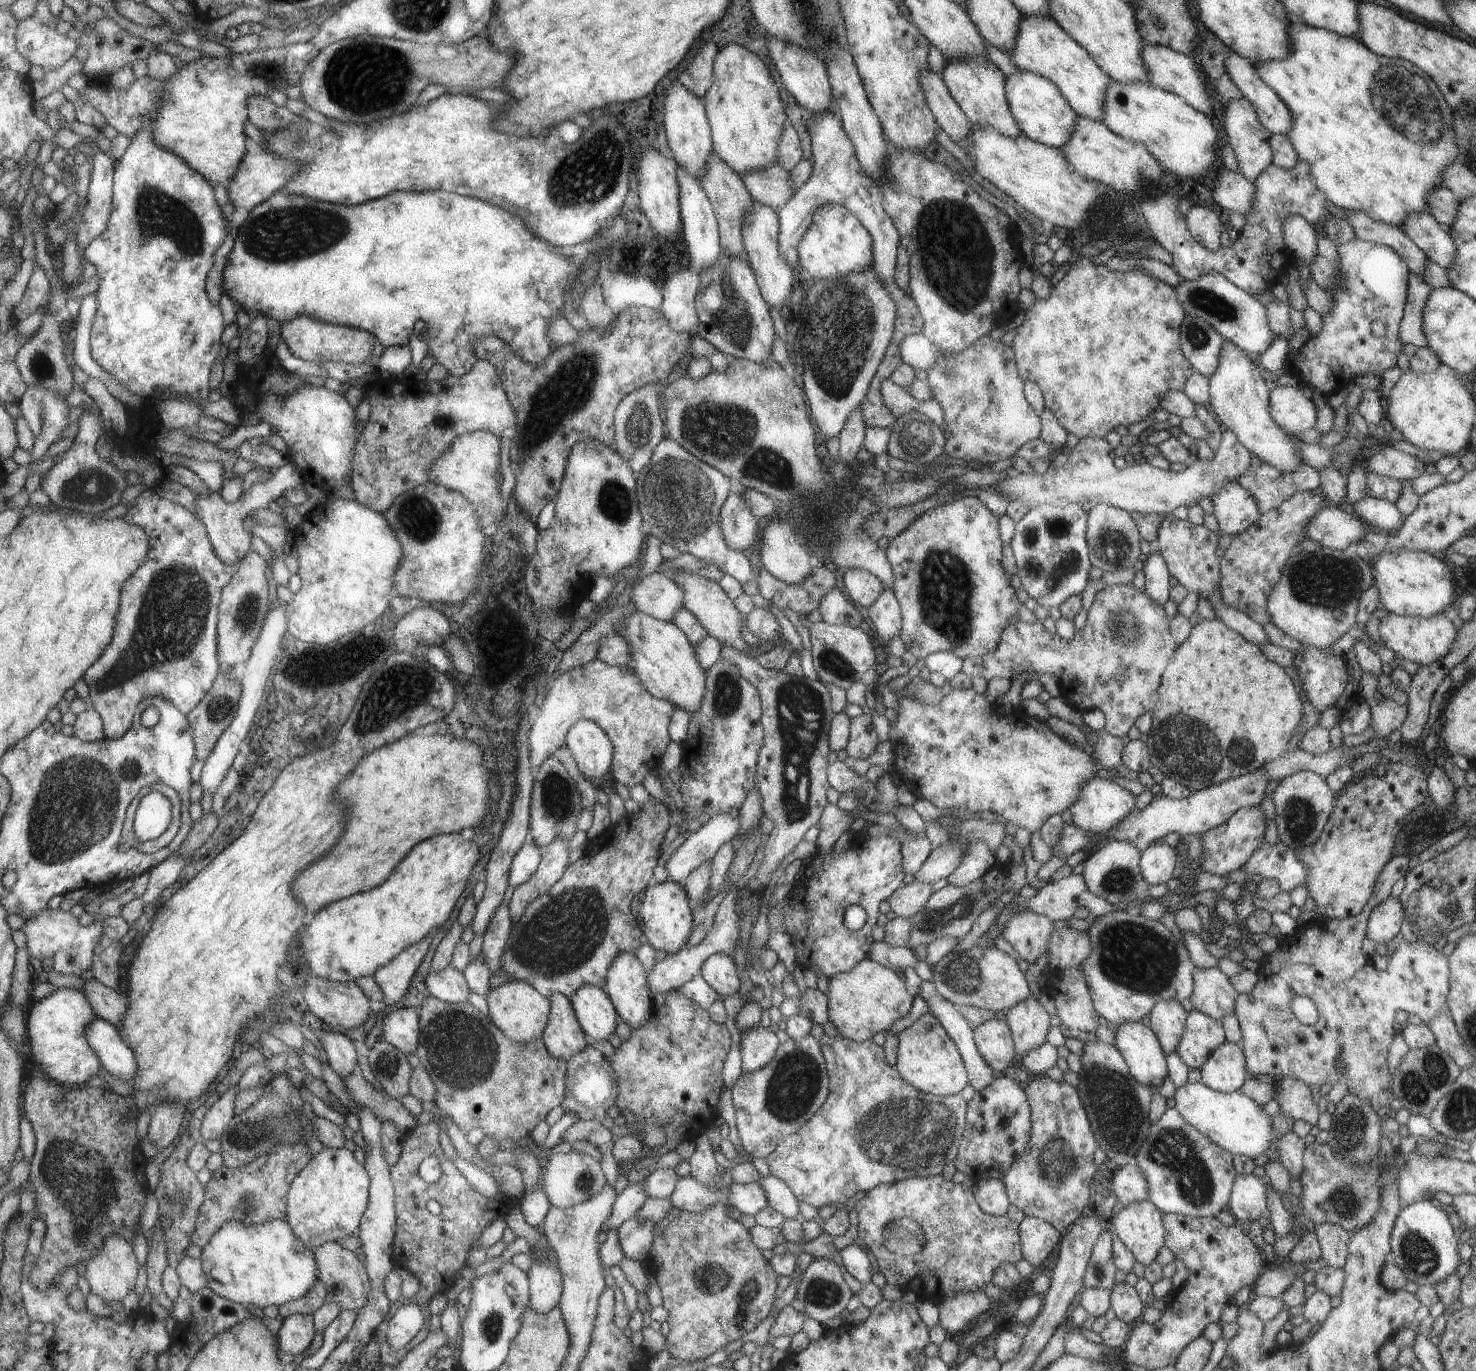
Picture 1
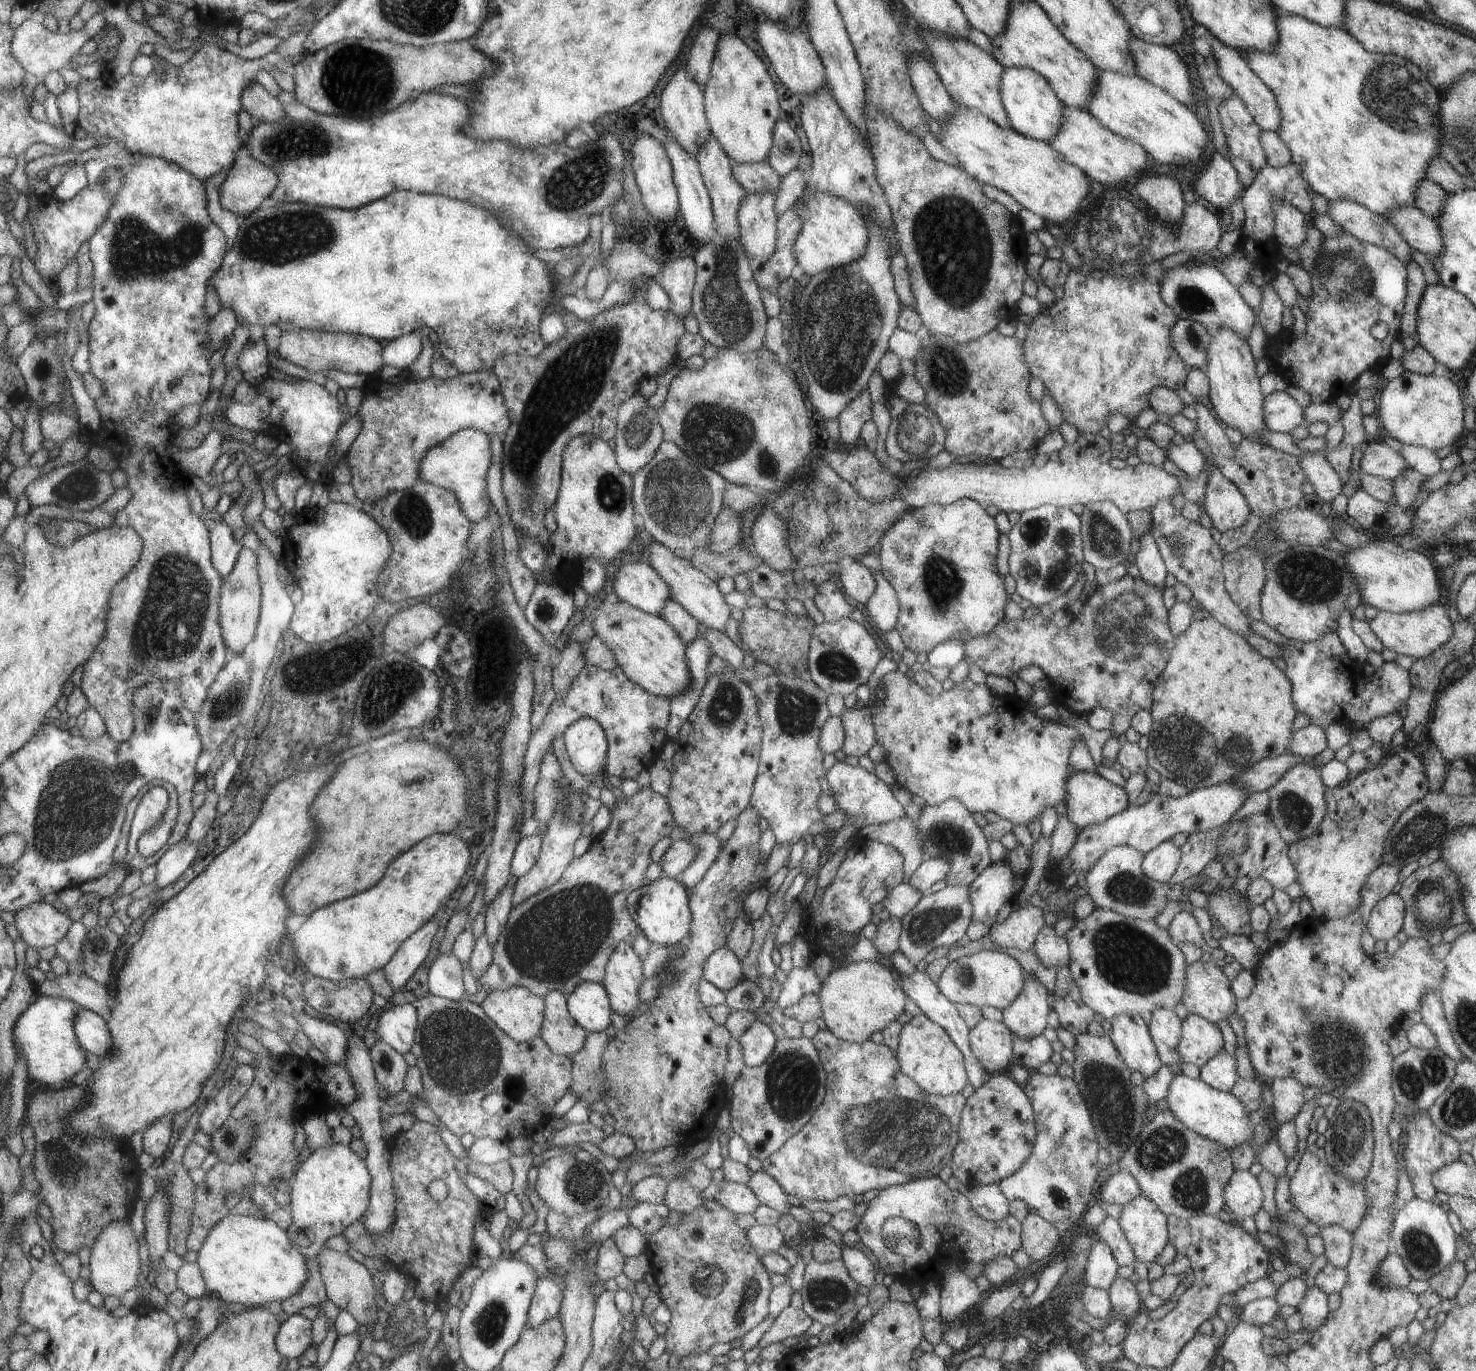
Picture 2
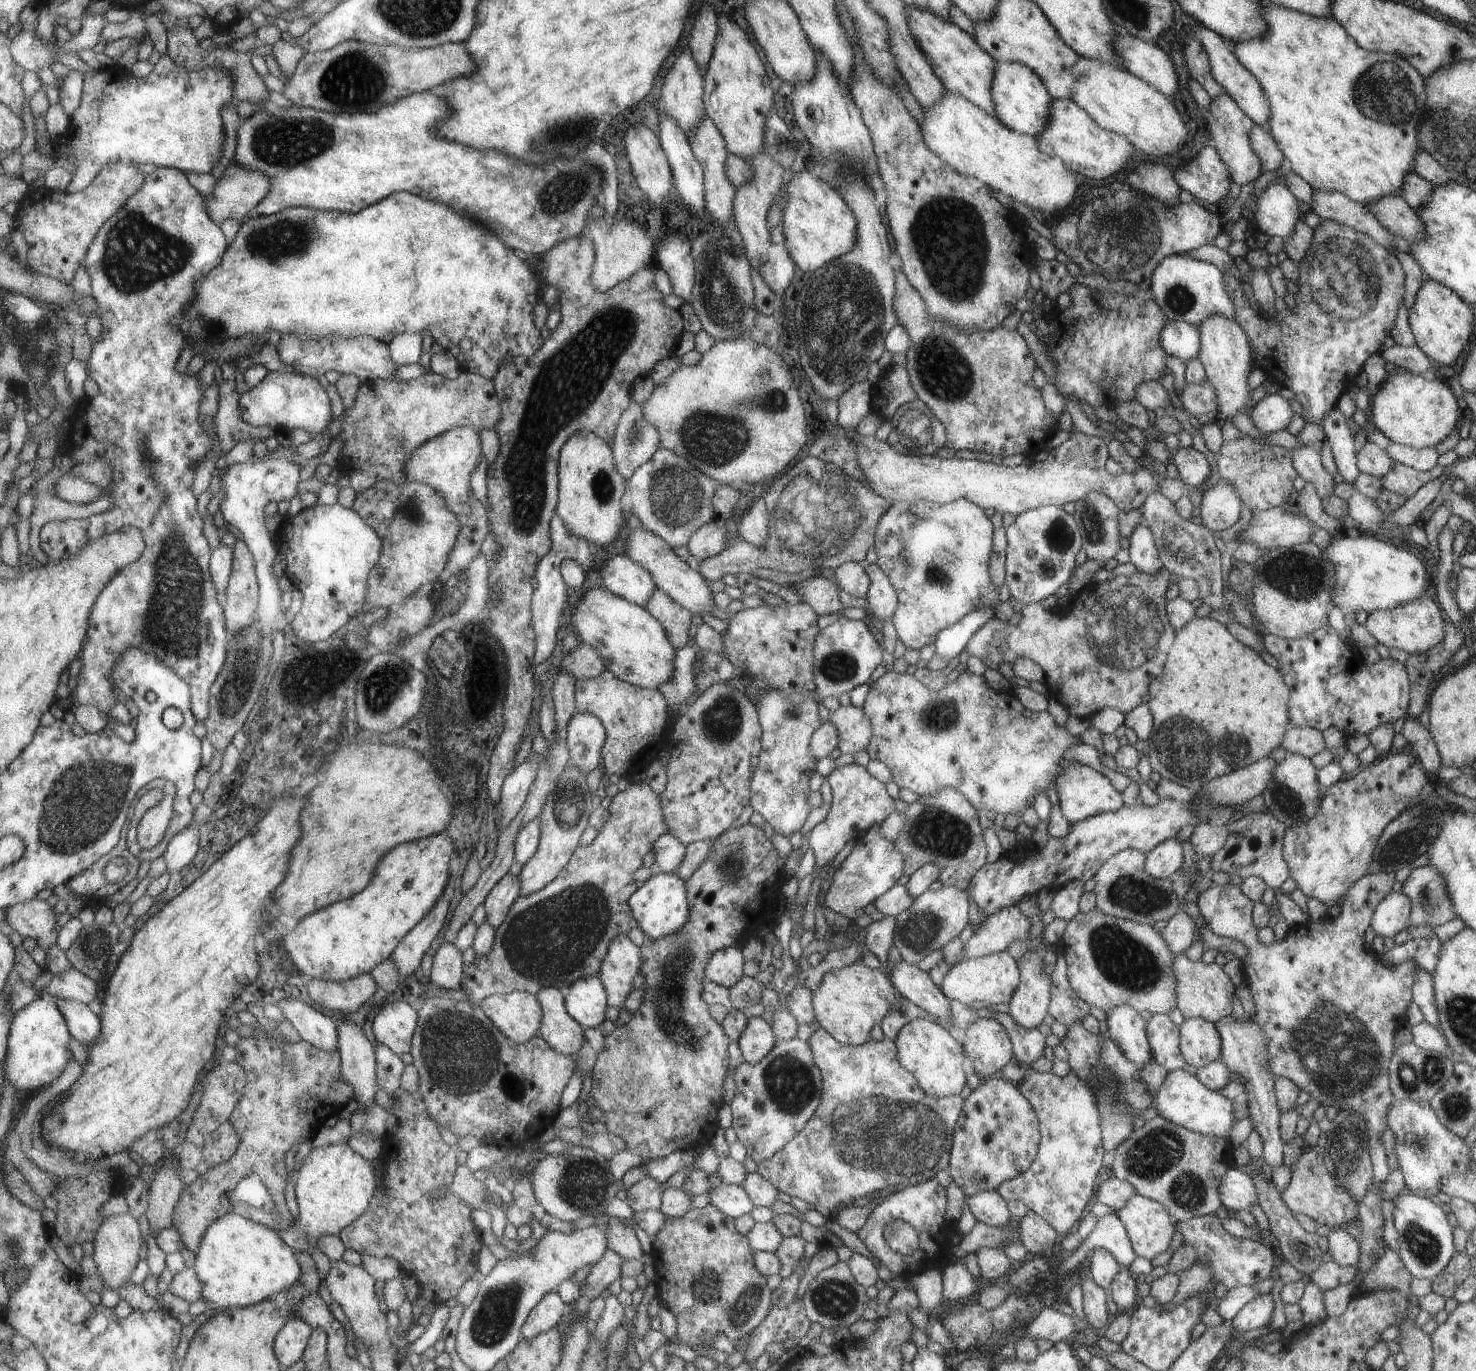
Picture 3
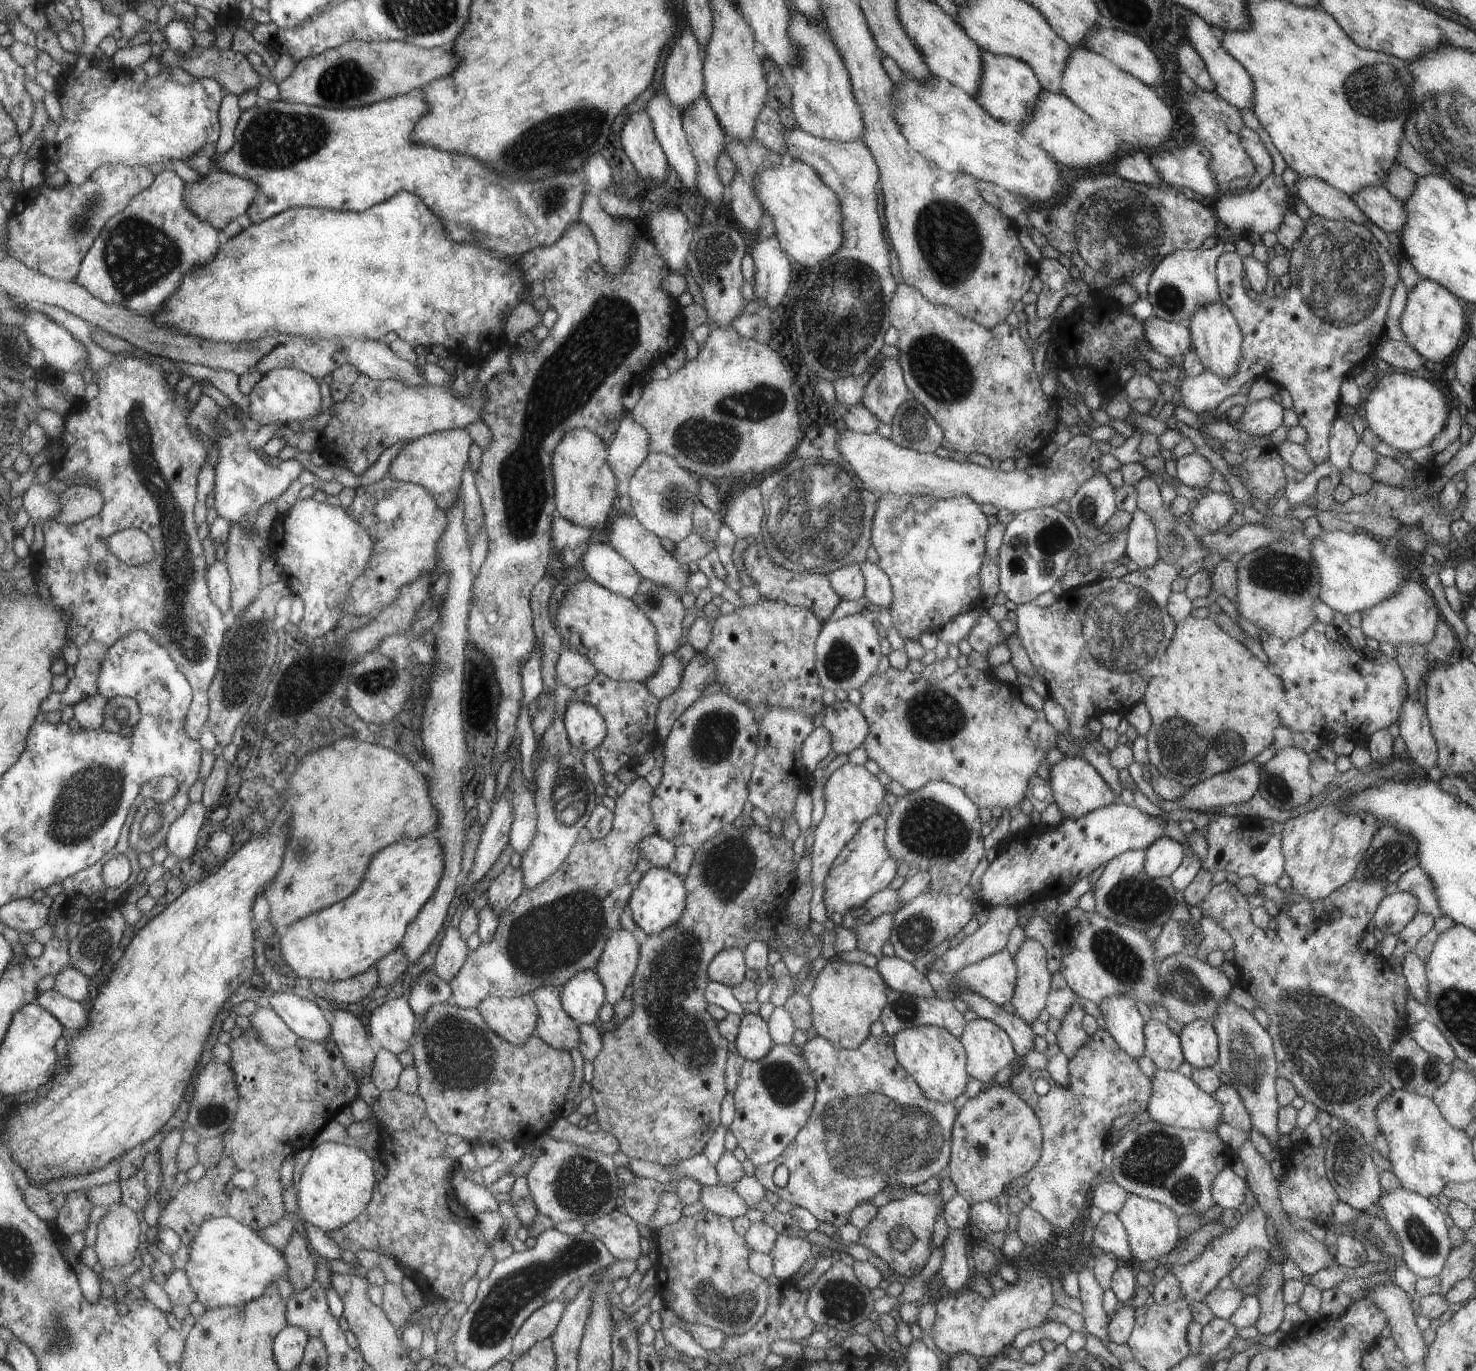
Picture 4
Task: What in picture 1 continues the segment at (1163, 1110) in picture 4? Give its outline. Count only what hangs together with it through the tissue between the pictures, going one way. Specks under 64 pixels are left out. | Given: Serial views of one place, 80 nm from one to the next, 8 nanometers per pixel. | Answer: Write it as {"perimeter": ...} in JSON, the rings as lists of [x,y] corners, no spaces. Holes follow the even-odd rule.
{"perimeter":[[[1200,1081],[1185,1082],[1183,1086],[1175,1088],[1172,1098],[1174,1108],[1189,1125],[1232,1155],[1247,1156],[1251,1160],[1262,1154],[1271,1157],[1275,1154],[1277,1144],[1284,1138],[1281,1135],[1276,1137],[1272,1118],[1262,1110],[1262,1105],[1256,1104],[1239,1090],[1223,1093],[1206,1088]]]}

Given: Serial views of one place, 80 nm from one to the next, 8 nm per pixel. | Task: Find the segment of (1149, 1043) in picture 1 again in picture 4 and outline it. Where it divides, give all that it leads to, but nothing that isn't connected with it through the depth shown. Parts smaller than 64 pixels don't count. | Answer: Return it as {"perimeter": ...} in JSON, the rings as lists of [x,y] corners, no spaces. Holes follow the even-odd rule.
{"perimeter":[[[1113,995],[1100,1000],[1098,1008],[1107,1032],[1121,1049],[1139,1058],[1144,1052],[1144,1024],[1134,1000],[1127,995]]]}

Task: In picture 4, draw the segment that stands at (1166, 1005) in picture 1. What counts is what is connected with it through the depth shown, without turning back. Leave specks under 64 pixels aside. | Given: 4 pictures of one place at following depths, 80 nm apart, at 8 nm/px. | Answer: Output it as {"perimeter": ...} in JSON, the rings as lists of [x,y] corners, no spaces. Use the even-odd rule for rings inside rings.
{"perimeter":[[[1155,1019],[1144,1024],[1144,1052],[1157,1069],[1175,1071],[1184,1061],[1180,1037]]]}

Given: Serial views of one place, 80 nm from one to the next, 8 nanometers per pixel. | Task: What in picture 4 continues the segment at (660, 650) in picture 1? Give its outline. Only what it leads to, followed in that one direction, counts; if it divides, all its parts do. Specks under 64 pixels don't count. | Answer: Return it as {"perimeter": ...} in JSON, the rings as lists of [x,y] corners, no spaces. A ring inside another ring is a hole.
{"perimeter":[[[587,576],[583,581],[568,588],[560,604],[555,628],[561,636],[561,640],[568,640],[567,646],[571,646],[583,656],[587,656],[595,668],[598,668],[599,673],[605,673],[616,681],[646,684],[646,680],[657,672],[663,656],[658,647],[657,627],[632,598],[613,592]]]}

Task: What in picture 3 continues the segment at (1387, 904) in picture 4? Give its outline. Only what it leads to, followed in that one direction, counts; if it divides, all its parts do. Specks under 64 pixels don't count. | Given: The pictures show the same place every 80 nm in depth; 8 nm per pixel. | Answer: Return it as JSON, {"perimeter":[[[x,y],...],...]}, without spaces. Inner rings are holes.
{"perimeter":[[[1389,891],[1376,911],[1372,913],[1369,926],[1375,935],[1381,938],[1394,937],[1399,931],[1407,928],[1411,909],[1412,902],[1405,893]]]}

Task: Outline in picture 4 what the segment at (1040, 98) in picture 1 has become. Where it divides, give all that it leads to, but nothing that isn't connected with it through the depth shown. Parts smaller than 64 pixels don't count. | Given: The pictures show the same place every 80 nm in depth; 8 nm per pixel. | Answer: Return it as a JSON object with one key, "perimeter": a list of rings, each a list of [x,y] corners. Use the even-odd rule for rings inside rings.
{"perimeter":[[[981,51],[982,71],[979,86],[976,88],[974,99],[981,108],[992,117],[1012,124],[1019,129],[1020,124],[1028,119],[1032,106],[1039,94],[1040,81],[1037,80],[1032,68],[1017,57],[996,55],[989,51]]]}

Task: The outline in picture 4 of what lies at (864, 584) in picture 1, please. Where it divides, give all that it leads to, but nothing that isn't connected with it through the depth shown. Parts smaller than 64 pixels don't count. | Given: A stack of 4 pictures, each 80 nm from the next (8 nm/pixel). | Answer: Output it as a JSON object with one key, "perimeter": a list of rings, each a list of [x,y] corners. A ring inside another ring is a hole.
{"perimeter":[[[851,563],[828,574],[831,588],[842,600],[857,600],[864,595],[864,575],[860,565]]]}

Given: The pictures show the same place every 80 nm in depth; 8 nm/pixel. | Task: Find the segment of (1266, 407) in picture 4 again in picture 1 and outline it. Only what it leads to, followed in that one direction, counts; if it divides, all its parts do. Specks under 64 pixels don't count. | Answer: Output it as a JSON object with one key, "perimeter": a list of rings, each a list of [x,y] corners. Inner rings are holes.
{"perimeter":[[[1280,386],[1274,388],[1268,398],[1273,420],[1281,428],[1298,435],[1313,429],[1317,410],[1311,398],[1306,398],[1297,387]]]}

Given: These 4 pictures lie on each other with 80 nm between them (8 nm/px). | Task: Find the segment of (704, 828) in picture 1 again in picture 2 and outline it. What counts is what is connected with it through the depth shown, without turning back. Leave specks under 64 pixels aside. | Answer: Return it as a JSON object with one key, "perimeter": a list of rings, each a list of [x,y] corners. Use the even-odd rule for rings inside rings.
{"perimeter":[[[674,837],[660,862],[664,876],[672,879],[677,878],[687,866],[691,866],[693,858],[697,856],[697,850],[699,848],[693,846],[689,838],[680,840]]]}

